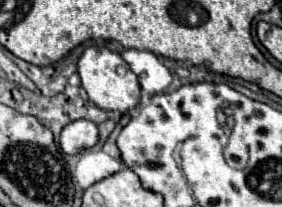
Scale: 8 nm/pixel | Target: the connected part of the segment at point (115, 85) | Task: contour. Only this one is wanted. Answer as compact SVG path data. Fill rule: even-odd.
M88 47L78 59L78 75L82 79L82 89L86 91L88 99L100 109L126 113L132 107L136 107L140 101L138 77L134 77L132 69L126 65L126 61L118 53L106 47Z

